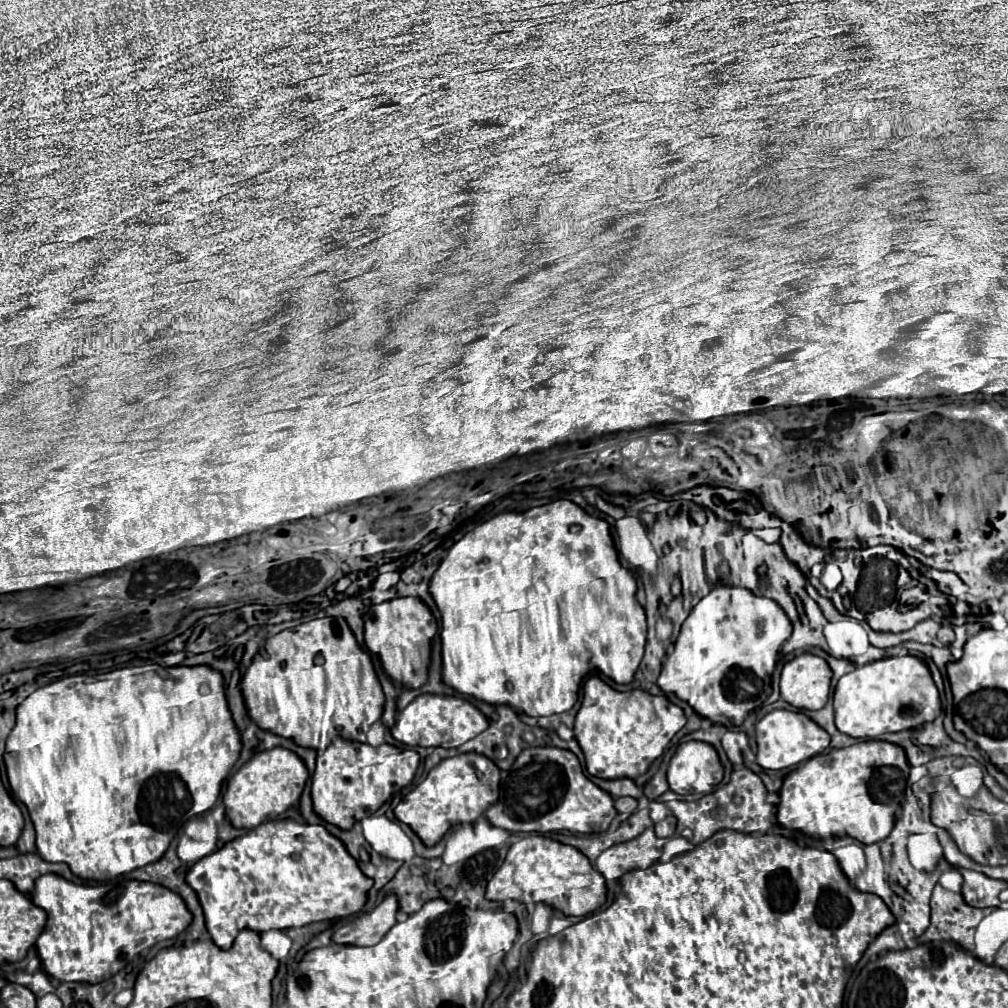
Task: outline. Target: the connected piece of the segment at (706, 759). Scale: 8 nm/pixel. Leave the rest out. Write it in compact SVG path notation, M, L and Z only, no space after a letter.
M685 742L679 744L671 758L671 776L667 768L669 788L677 794L709 794L723 780L723 766L711 744Z

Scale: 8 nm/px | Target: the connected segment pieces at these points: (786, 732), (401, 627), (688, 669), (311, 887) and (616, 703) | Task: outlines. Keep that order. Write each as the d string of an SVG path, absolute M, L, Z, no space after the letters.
M773 710L773 712L765 714L755 724L755 736L756 763L765 770L781 770L781 768L795 766L803 760L809 760L809 758L821 754L829 746L829 734L821 726L817 726L803 712L791 712L791 710Z
M393 598L383 604L375 604L365 614L365 646L369 652L377 652L385 672L391 680L409 690L417 690L425 684L430 665L431 638L437 634L437 622L429 608L419 598Z
M715 586L687 616L673 652L667 656L657 680L663 692L675 694L687 702L699 716L727 728L741 726L745 716L761 706L771 694L771 674L777 664L783 642L791 636L791 622L781 606L769 598L759 598L745 588Z
M269 820L265 824L259 824L251 832L235 838L233 842L227 842L217 852L201 858L189 870L187 884L199 896L207 930L213 942L219 948L227 950L233 944L235 936L245 928L255 932L267 932L273 928L285 930L307 926L319 920L357 914L367 902L367 892L373 886L373 880L359 870L355 858L347 852L343 842L331 836L325 826L297 824L295 820Z
M591 676L583 686L583 704L575 718L575 738L585 754L591 776L603 780L631 778L645 774L655 758L663 754L671 738L685 726L685 714L665 696L651 696L643 690L615 692L599 676Z

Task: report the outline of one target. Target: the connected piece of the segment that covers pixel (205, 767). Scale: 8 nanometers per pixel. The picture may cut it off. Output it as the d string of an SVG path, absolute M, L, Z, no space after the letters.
M147 664L147 666L125 666L105 673L71 675L35 690L17 706L17 724L7 738L3 757L11 792L27 806L29 816L35 824L37 852L41 854L41 858L45 858L47 862L65 862L75 876L83 880L101 882L117 878L121 874L129 874L137 868L161 860L173 836L185 822L185 808L189 820L197 814L207 812L217 802L223 780L229 776L229 770L239 758L239 752L241 740L227 708L223 676L219 672L211 670L209 666L161 668L157 664Z

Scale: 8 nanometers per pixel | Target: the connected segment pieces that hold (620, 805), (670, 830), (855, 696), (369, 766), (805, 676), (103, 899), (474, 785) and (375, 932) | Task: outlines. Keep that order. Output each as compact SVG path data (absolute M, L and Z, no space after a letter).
M617 798L615 800L615 810L633 814L633 810L637 810L637 800L635 798Z
M667 816L663 822L659 822L655 826L655 834L659 838L671 838L675 834L675 818L673 816Z
M891 656L839 678L833 692L835 726L853 738L877 738L885 732L901 732L933 722L941 714L941 700L929 668L915 656Z
M335 738L316 758L315 774L311 775L313 810L325 822L339 826L341 830L351 830L357 820L375 814L393 792L410 785L418 766L419 754L415 750L389 744L373 748L369 744Z
M813 654L795 656L781 672L781 698L801 710L821 710L831 692L831 668Z
M57 874L37 878L33 904L47 912L47 924L37 938L43 970L59 982L99 984L131 964L139 952L181 934L193 920L181 896L153 882L111 880L105 884L73 884Z
M459 754L441 760L427 778L397 806L395 816L407 824L425 846L435 846L445 832L463 822L475 822L499 798L499 768L483 754Z
M387 896L373 912L367 912L349 924L337 928L331 936L335 944L351 944L351 946L375 946L387 930L395 924L397 914L397 898Z

